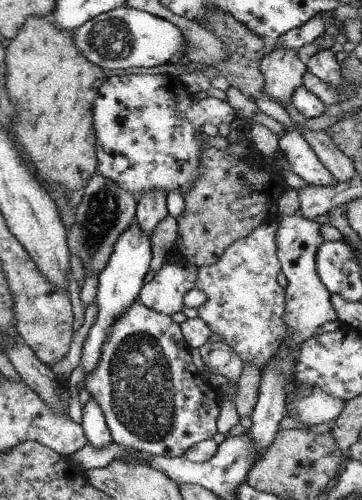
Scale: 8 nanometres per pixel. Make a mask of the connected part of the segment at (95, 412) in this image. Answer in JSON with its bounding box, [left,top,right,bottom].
[81,398,112,448]

